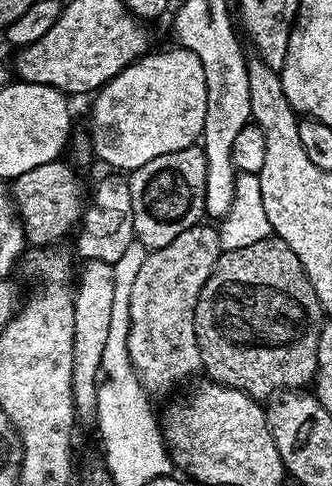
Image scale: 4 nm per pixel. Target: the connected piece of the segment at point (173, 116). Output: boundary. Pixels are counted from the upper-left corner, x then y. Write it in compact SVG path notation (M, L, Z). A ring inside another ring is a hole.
M173 48L174 50L162 50L159 54L155 52L147 52L132 63L131 66L125 68L115 76L115 78L106 83L101 90L93 95L94 107L90 110L90 134L88 133L88 141L92 147L93 157L98 157L100 161L107 162L108 167L118 172L129 172L140 168L144 164L148 164L148 160L156 160L156 156L164 156L168 152L180 152L184 148L195 145L201 139L202 129L204 128L205 112L207 111L207 89L204 82L203 65L200 64L198 56L192 51L181 48Z

